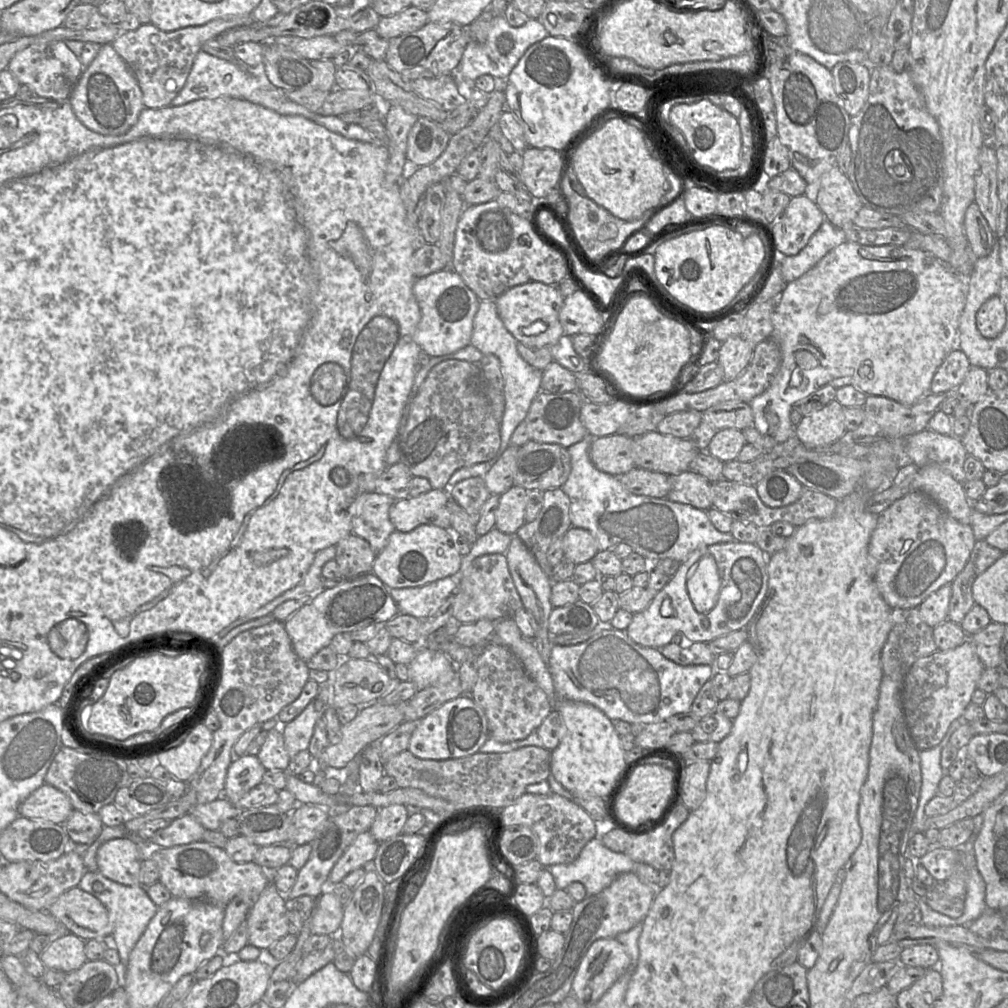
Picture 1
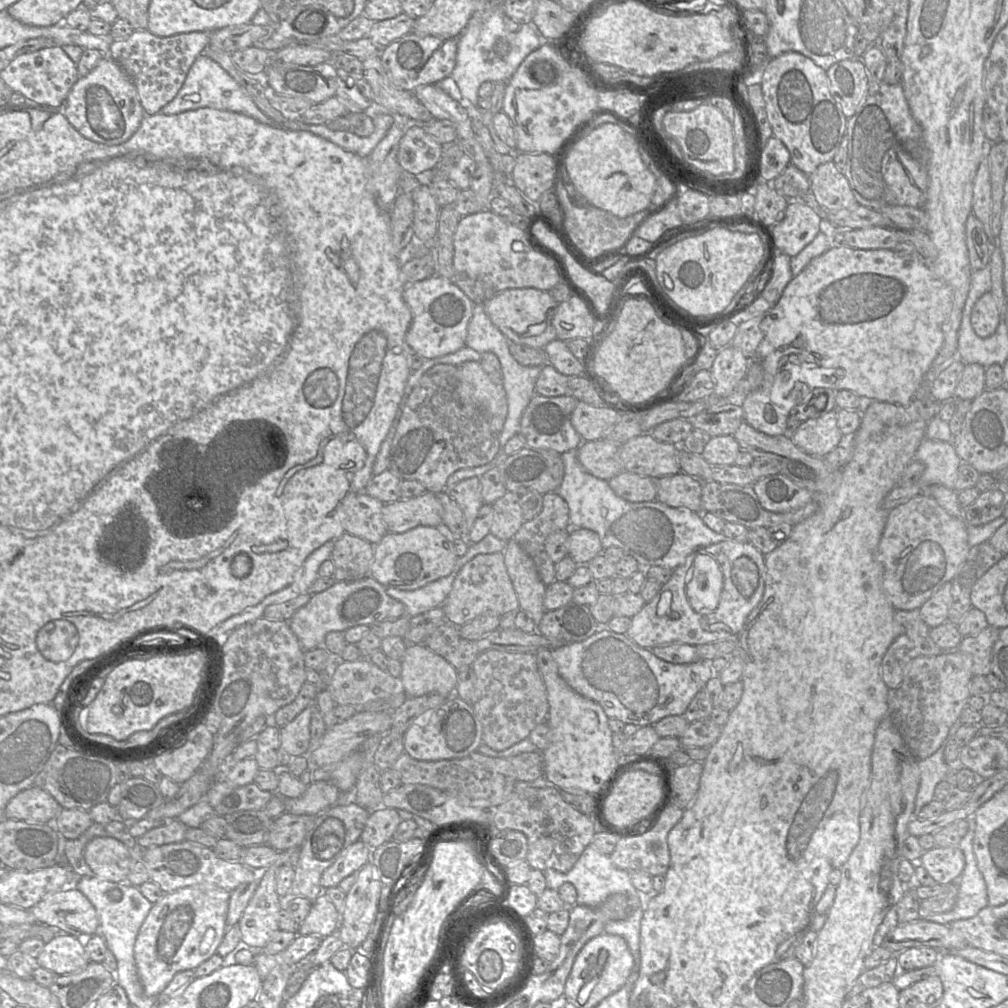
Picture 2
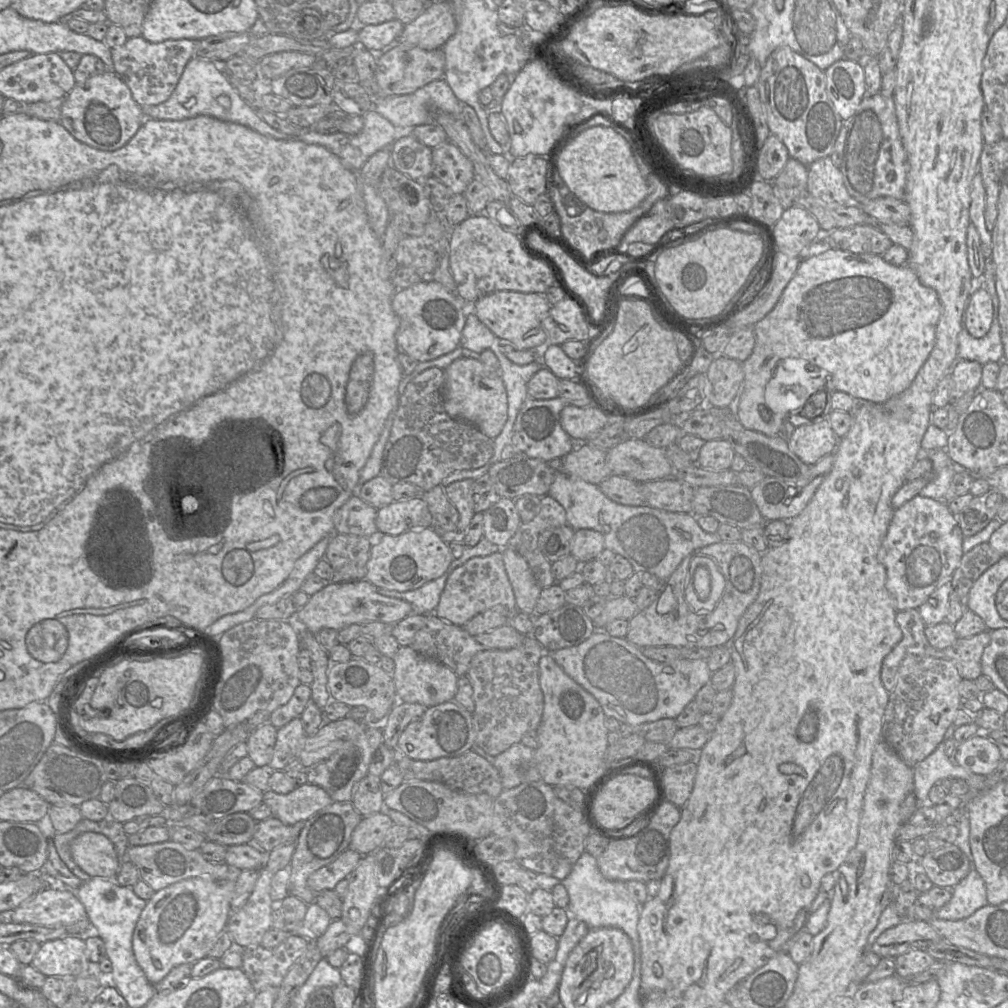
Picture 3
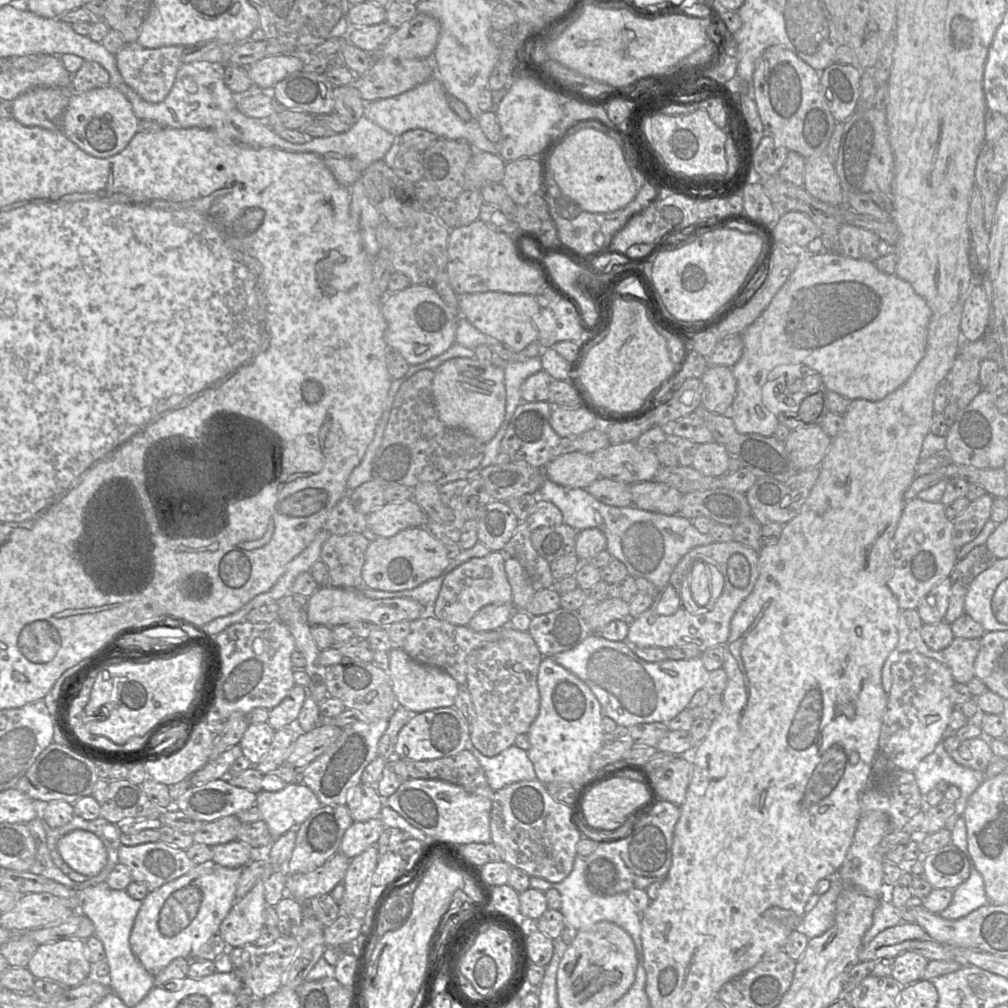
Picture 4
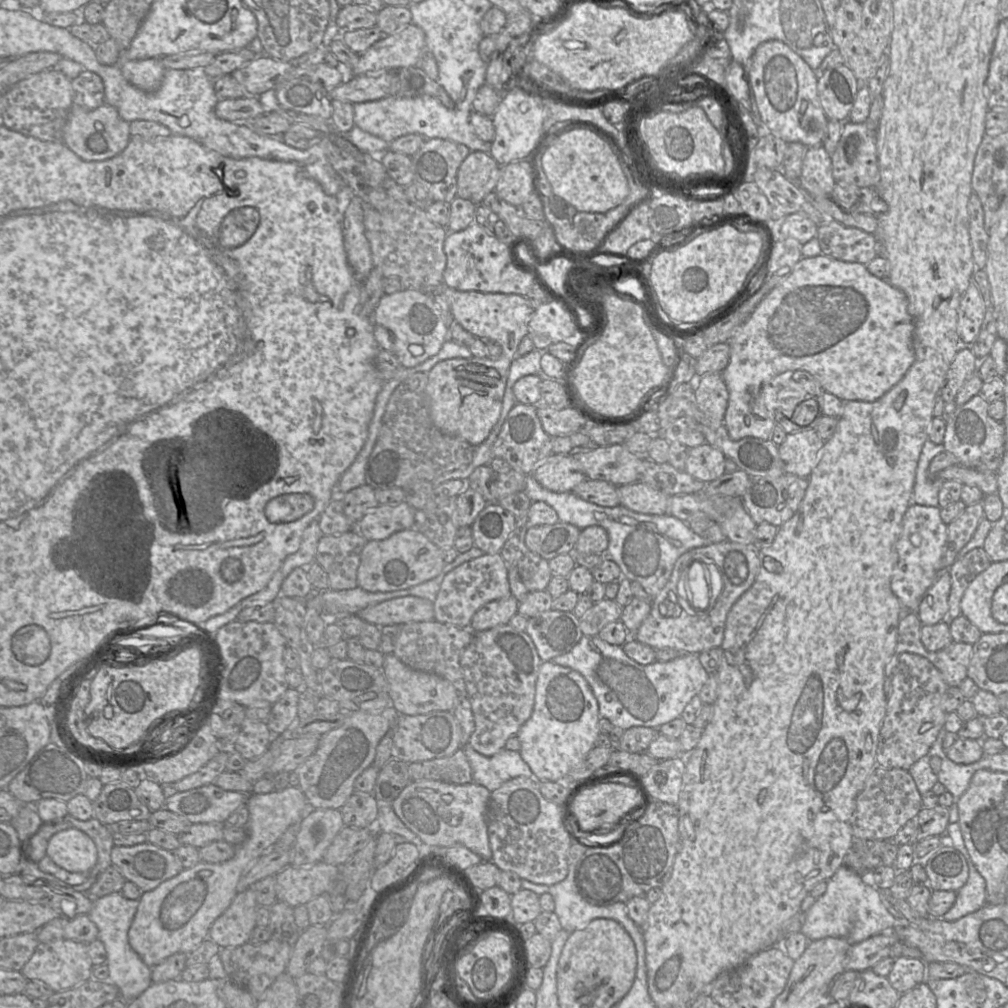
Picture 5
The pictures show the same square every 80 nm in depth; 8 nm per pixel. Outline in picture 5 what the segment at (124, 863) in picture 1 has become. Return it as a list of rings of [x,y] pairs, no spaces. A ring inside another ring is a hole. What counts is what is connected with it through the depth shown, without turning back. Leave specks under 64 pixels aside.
[[[65,829],[49,840],[46,855],[60,868],[69,872],[90,871],[98,853],[93,840],[78,829]]]

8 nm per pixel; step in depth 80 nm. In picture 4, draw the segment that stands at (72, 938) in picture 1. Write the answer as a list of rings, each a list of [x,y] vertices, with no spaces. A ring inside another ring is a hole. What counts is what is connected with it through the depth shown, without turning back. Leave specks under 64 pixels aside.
[[[62,939],[38,945],[27,969],[35,979],[50,979],[63,987],[74,987],[86,979],[97,979],[93,975],[93,964],[88,957],[86,942],[81,939]]]

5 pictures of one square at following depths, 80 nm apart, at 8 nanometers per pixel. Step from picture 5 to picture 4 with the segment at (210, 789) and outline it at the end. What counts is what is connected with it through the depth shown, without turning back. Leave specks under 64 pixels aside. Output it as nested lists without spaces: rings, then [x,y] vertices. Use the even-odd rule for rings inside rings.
[[[224,777],[174,794],[172,807],[200,821],[211,822],[254,806],[256,795],[232,785]]]

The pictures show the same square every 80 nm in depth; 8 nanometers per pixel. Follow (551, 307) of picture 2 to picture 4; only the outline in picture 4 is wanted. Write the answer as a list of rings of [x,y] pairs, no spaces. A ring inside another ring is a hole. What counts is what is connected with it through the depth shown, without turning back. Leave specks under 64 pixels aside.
[[[487,291],[458,295],[460,316],[467,319],[475,328],[520,352],[528,344],[537,342],[538,330],[535,317],[539,314],[539,306],[534,295],[511,294],[500,291]]]

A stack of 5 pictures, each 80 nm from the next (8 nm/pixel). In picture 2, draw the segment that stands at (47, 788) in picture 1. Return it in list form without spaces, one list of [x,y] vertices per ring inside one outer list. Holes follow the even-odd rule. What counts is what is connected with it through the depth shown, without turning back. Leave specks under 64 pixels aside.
[[[32,785],[9,800],[5,817],[29,823],[46,823],[55,820],[61,809],[61,805],[47,791]]]

